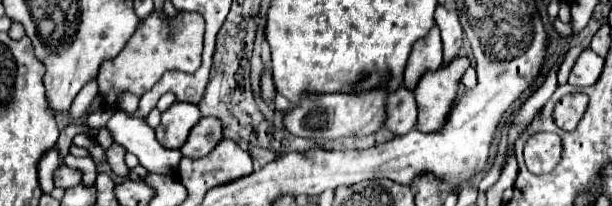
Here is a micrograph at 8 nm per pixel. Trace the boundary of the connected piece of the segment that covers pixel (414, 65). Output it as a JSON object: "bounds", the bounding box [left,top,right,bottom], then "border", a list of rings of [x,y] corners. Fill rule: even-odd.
{"bounds":[404,26,442,90],"border":[[[434,26],[412,48],[412,54],[410,54],[410,58],[406,62],[406,70],[404,70],[404,86],[414,90],[418,78],[426,70],[436,70],[440,64],[442,64],[442,42],[440,42],[440,30],[436,30],[436,26]]]}

